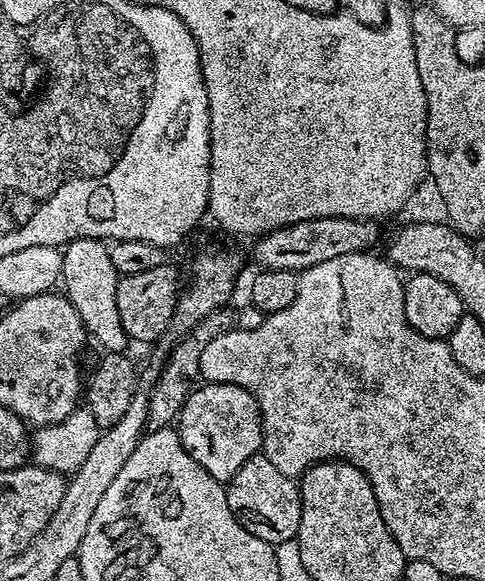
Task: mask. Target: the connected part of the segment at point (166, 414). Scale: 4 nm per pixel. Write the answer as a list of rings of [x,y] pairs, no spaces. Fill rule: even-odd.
[[[223,307],[205,317],[195,329],[191,329],[183,337],[177,338],[173,342],[170,352],[165,354],[158,382],[150,393],[150,419],[148,422],[150,429],[165,429],[177,422],[178,414],[182,412],[184,403],[190,397],[192,387],[199,384],[200,355],[204,351],[204,347],[208,347],[208,343],[212,343],[212,339],[235,328],[235,314],[229,313],[228,310],[229,308]]]

